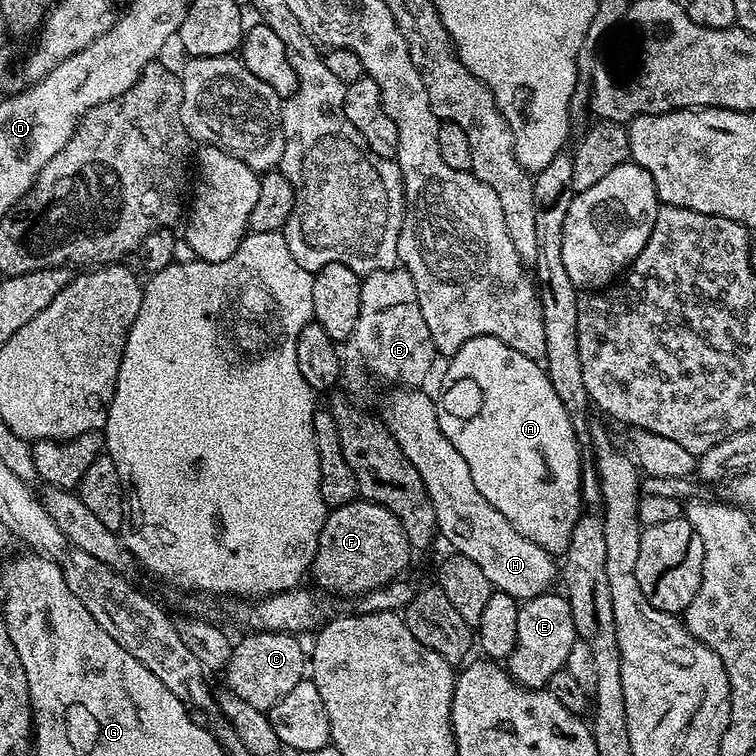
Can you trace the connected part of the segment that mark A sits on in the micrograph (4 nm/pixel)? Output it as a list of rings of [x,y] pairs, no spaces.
[[[479,336],[462,345],[447,361],[440,396],[435,397],[438,426],[450,438],[450,446],[466,458],[474,486],[482,490],[482,498],[498,510],[530,542],[542,550],[563,554],[570,546],[570,534],[582,513],[580,493],[580,461],[582,447],[575,440],[570,418],[554,392],[550,378],[537,361],[518,354],[506,342],[493,336]]]

